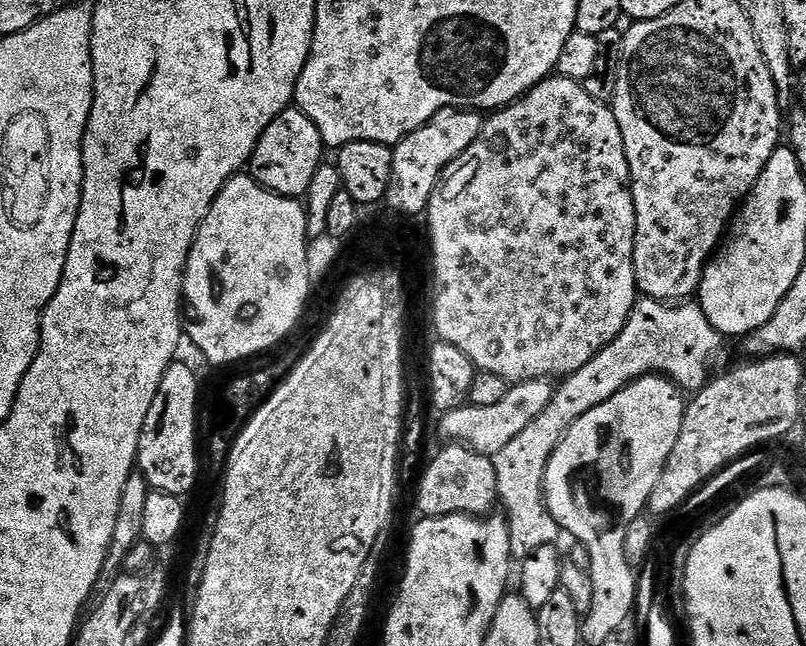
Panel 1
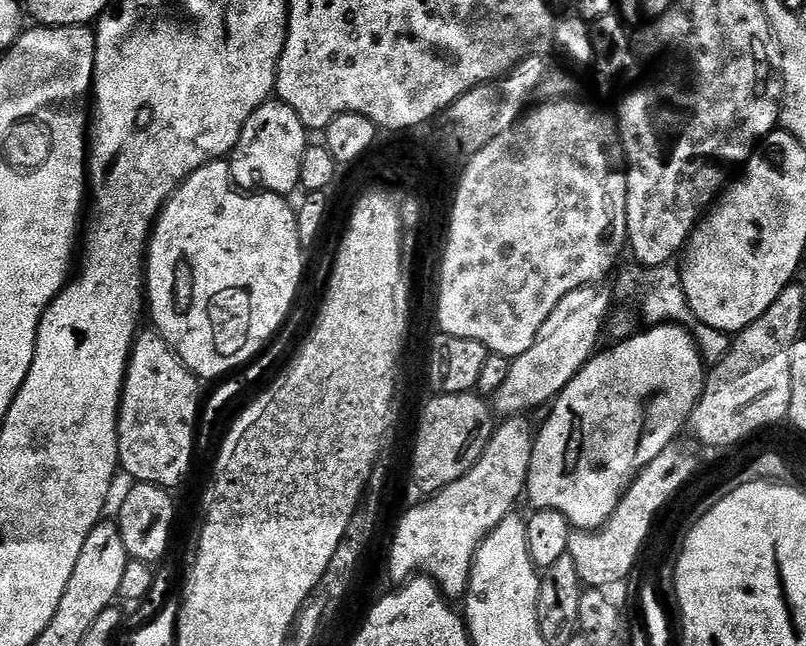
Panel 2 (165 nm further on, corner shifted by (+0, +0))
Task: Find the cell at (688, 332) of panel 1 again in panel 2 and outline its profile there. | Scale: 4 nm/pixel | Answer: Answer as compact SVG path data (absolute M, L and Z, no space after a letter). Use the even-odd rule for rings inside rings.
M643 266L631 267L621 274L616 288L620 292L625 292L628 296L634 295L639 288L644 291L644 297L640 300L640 312L644 315L645 325L678 324L691 326L690 331L702 353L705 365L715 366L720 364L722 358L726 358L726 354L732 349L733 337L722 330L714 330L710 326L697 322L696 316L686 302L686 290L682 290L680 268L676 266L650 269Z

